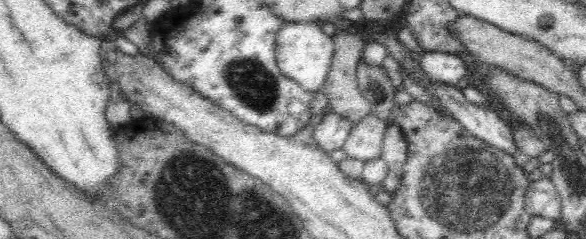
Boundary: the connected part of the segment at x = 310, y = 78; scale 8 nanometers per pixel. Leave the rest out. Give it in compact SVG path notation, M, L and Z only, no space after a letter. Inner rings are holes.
M287 22L279 30L276 38L275 59L281 73L285 77L296 81L303 89L309 92L316 92L322 89L331 65L333 53L335 53L335 44L333 44L332 37L328 37L321 29L319 23L316 22Z

